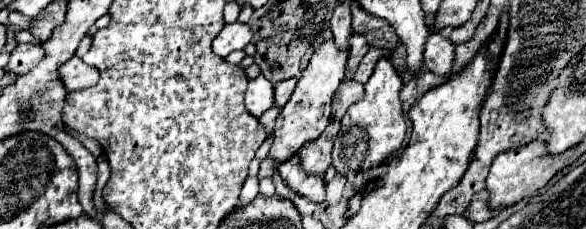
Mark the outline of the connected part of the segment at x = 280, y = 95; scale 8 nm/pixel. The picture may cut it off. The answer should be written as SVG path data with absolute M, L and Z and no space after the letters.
M280 81L280 83L276 83L276 87L274 87L274 99L276 99L276 105L280 105L280 107L286 105L286 101L290 99L290 95L292 95L292 91L294 91L294 89L284 89L284 83L286 83L286 81Z

